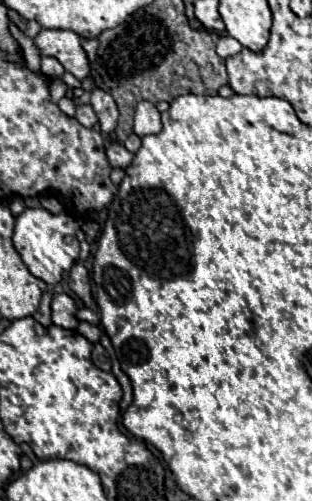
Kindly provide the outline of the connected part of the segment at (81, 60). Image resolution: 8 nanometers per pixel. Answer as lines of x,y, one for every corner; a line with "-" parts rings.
41,30
35,38
35,46
41,54
57,58
77,80
85,80
91,74
87,52
73,30

